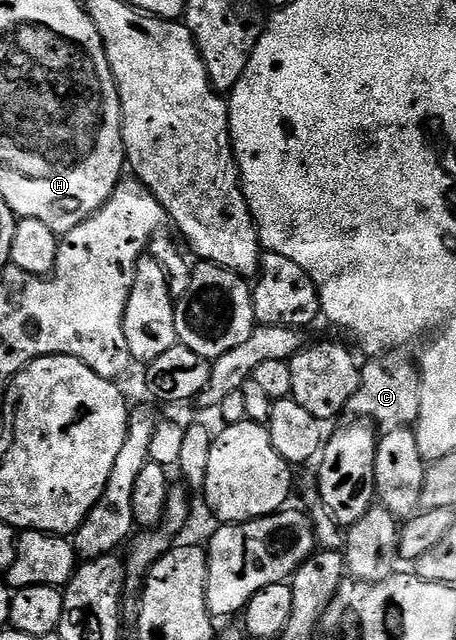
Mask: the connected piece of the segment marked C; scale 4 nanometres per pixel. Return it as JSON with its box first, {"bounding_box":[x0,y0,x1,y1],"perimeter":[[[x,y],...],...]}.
{"bounding_box":[349,350,419,430],"perimeter":[[[396,350],[368,359],[359,370],[357,394],[349,405],[352,417],[362,418],[383,430],[410,425],[418,415],[419,369],[402,351]]]}

